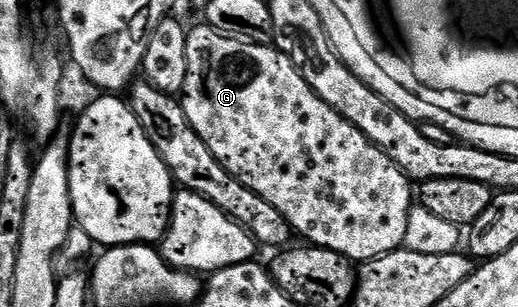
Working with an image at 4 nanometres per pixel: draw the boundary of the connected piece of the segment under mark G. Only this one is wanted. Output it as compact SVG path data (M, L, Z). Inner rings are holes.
M207 23L189 31L186 42L184 113L190 126L206 142L210 154L242 186L254 190L286 222L301 241L334 250L353 262L373 260L404 248L406 222L414 207L414 184L358 126L346 122L338 110L326 106L302 78L296 61L271 43L253 44L209 28Z

